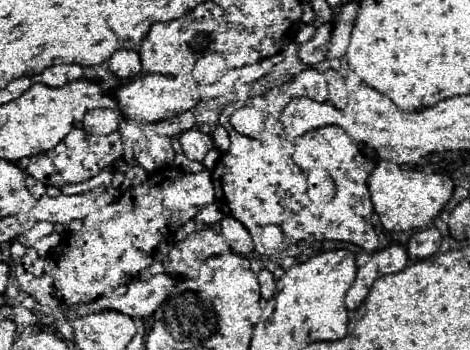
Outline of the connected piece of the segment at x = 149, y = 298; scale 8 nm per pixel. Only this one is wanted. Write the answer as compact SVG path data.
M157 274L151 276L147 281L135 280L127 286L125 294L119 296L115 302L109 302L107 298L99 298L97 302L93 302L89 308L77 310L77 316L89 314L89 312L99 312L99 310L107 310L113 308L117 312L123 312L131 318L143 318L155 312L155 308L159 306L159 302L171 292L171 288L179 282L179 278L171 276L171 274Z

